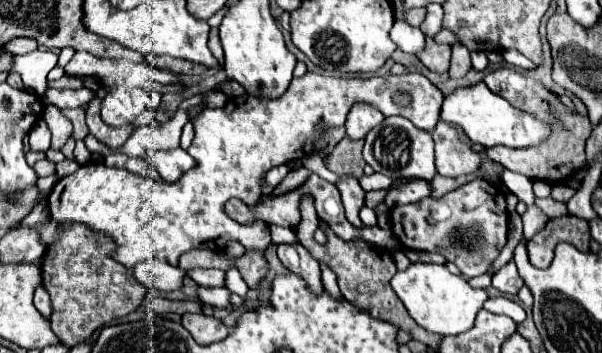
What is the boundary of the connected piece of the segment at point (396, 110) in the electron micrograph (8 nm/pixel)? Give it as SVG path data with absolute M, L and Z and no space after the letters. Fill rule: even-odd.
M306 72L302 78L294 78L288 90L284 92L284 96L280 96L280 100L260 100L250 94L228 98L226 106L204 108L202 114L192 122L196 136L192 140L192 146L188 148L188 154L194 158L196 166L190 168L174 184L154 182L150 178L132 174L124 168L110 168L102 162L88 162L80 166L74 174L60 178L48 196L50 218L40 228L42 242L48 246L56 238L58 224L82 222L114 238L114 242L118 244L114 258L122 262L126 268L132 268L148 258L156 258L172 266L178 266L180 254L204 247L224 252L228 240L242 242L246 250L266 250L270 246L270 230L266 224L244 226L238 224L236 220L226 220L224 204L230 198L240 198L246 204L254 204L260 198L260 180L270 168L286 164L288 160L304 160L306 156L314 154L316 142L324 138L326 130L344 126L346 114L358 102L372 104L384 116L396 116L396 114L406 116L408 120L412 120L416 128L432 132L440 120L442 100L444 100L442 92L422 74L402 74L402 76L388 76L388 78L376 76L376 78L362 80L362 78L330 78L330 76L318 76L314 72ZM396 94L410 96L410 104L400 106L398 102L394 102Z

